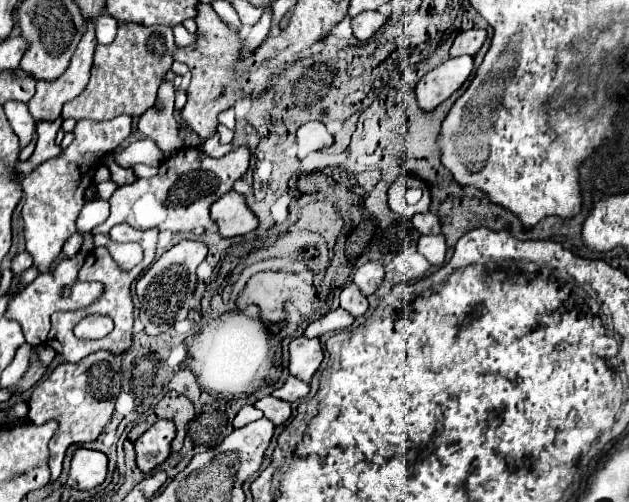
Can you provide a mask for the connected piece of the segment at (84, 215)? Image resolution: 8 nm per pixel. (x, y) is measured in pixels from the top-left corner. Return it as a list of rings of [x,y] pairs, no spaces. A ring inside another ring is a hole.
[[[105,200],[87,202],[79,214],[77,230],[79,232],[91,232],[97,224],[101,224],[109,216],[109,204]]]

